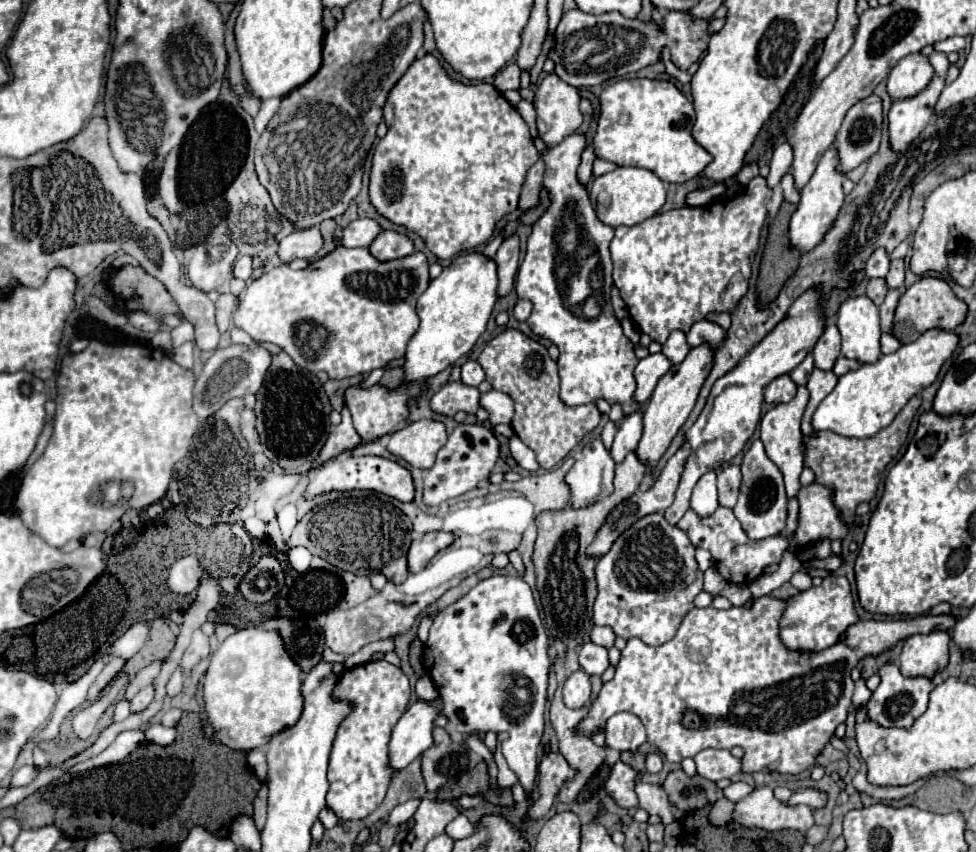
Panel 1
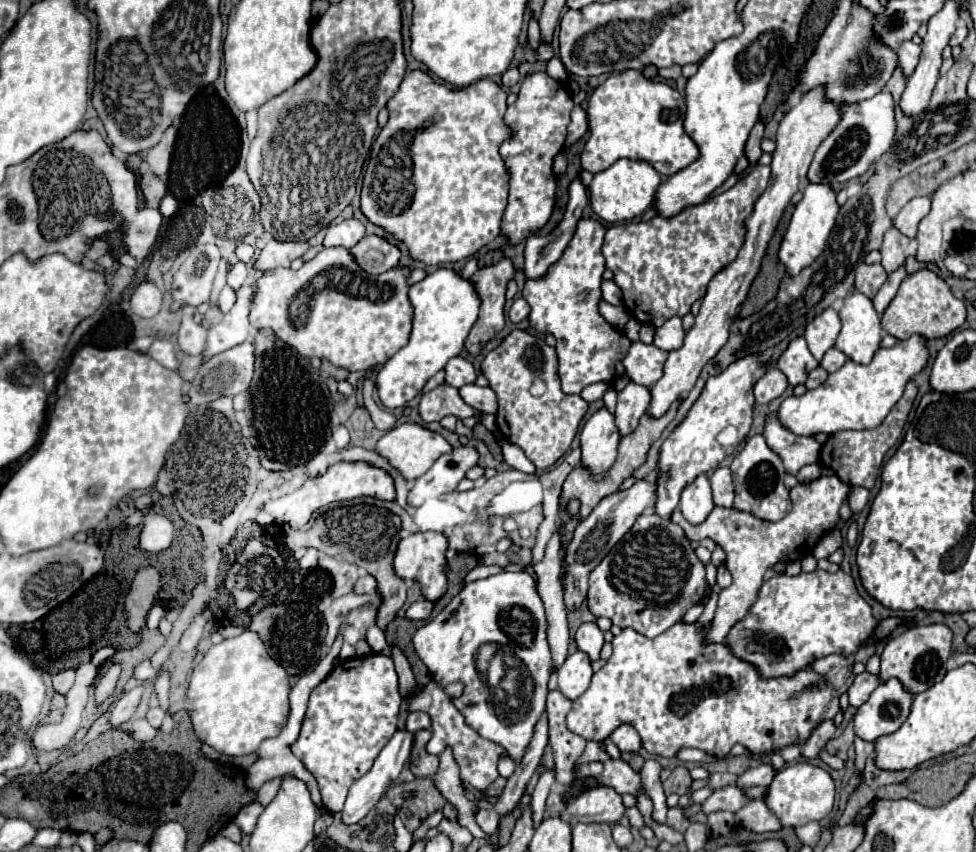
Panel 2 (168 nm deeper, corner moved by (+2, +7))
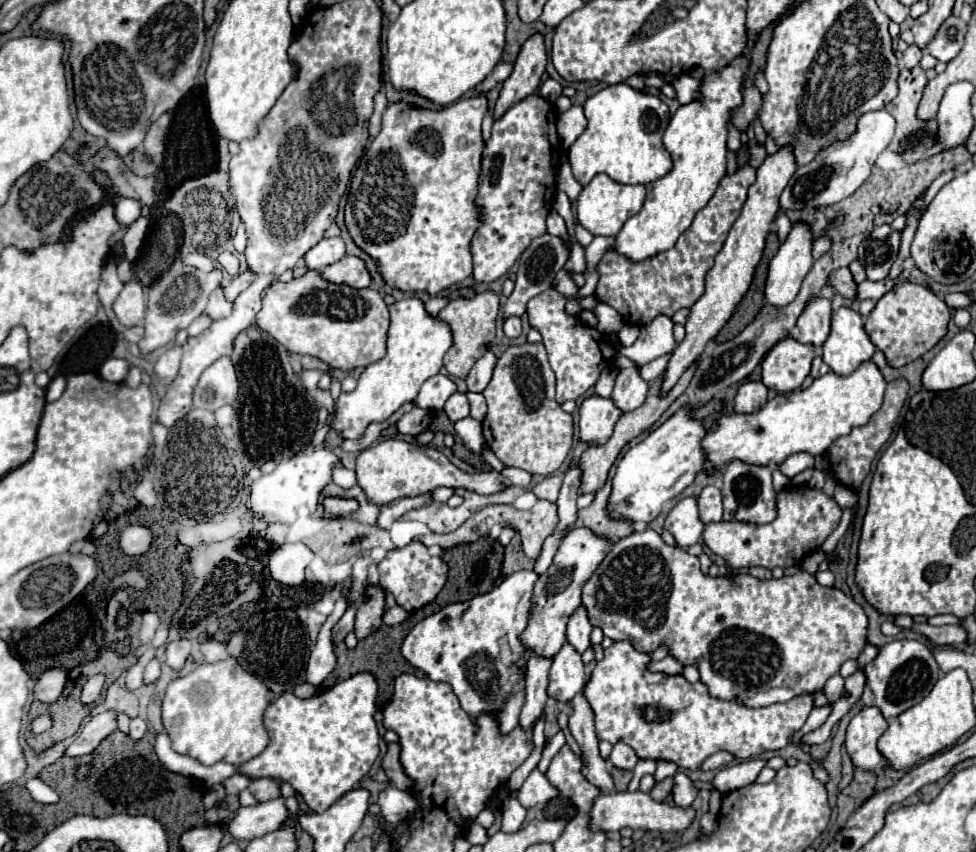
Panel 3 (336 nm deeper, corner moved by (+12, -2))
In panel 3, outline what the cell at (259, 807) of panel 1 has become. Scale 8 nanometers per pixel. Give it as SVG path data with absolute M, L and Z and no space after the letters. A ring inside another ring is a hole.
M258 778L258 780L252 780L252 784L248 786L248 790L252 792L252 796L258 800L258 802L268 802L268 800L274 800L280 796L280 790L278 790L278 784L270 778Z

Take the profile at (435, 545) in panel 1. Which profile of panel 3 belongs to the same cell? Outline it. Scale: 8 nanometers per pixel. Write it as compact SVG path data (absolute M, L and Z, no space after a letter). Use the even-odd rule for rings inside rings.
M410 542L404 548L390 550L384 560L378 564L380 572L380 586L386 592L392 592L398 606L402 606L408 612L414 612L418 608L424 608L428 602L432 602L438 592L442 590L448 574L448 566L440 556L432 556L428 548L422 542Z

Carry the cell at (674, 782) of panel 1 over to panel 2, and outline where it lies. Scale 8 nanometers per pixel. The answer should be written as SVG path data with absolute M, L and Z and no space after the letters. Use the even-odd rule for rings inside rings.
M676 767L672 771L672 775L664 781L664 793L670 795L670 793L678 793L678 795L690 795L688 787L690 787L692 779L690 779L690 773L686 767Z

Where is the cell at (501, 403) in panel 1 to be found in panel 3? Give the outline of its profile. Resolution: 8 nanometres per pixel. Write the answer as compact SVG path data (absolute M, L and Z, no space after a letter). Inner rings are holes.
M460 392L452 394L452 396L446 400L446 404L444 404L444 412L448 414L448 418L450 418L452 422L466 418L466 416L470 414L470 402L468 402L466 394L460 394Z

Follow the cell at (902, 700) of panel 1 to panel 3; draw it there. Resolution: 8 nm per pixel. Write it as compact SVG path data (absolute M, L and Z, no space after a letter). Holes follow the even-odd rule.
M864 706L848 724L846 750L854 766L864 770L884 768L884 756L878 752L876 742L886 732L888 722L876 706Z

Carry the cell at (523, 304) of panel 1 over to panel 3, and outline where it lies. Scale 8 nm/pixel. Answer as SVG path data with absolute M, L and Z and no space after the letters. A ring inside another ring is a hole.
M510 316L504 320L504 334L508 338L518 338L520 332L522 332L522 322L518 316Z

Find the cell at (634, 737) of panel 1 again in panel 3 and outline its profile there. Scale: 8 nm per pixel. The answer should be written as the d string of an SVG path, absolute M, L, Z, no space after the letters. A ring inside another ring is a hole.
M618 742L614 744L612 748L612 754L610 754L610 762L616 766L616 768L622 768L622 770L632 770L638 762L638 756L634 754L634 750L624 744L624 742Z

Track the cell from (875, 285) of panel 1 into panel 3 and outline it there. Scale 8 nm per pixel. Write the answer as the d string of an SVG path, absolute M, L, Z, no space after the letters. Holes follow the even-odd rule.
M838 268L838 270L830 276L830 282L832 282L832 286L834 286L844 298L858 300L858 296L856 296L856 288L858 288L858 284L854 282L852 272L850 272L848 268Z

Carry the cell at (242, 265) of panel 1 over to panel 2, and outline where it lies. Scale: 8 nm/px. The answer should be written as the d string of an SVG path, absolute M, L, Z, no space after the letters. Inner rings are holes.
M236 263L236 265L228 271L228 285L230 285L234 291L238 291L238 289L244 285L246 275L248 275L246 265L244 265L244 263Z

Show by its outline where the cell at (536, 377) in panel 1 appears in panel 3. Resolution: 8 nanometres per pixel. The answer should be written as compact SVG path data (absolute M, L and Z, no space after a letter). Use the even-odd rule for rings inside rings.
M526 342L522 346L510 346L498 358L492 380L484 390L484 398L488 402L488 414L482 420L482 426L484 426L486 444L494 450L494 454L500 458L502 464L522 468L530 474L542 474L542 476L548 476L560 468L560 464L570 452L574 426L572 426L572 414L564 412L562 406L554 400L554 386L556 386L556 378L548 364L546 350L542 344Z

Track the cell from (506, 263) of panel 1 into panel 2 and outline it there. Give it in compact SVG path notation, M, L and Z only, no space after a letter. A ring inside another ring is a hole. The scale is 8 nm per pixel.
M500 259L496 265L484 267L470 277L480 299L480 313L470 329L464 349L478 357L484 345L504 329L504 305L506 305L506 285L514 277L514 267L510 259Z

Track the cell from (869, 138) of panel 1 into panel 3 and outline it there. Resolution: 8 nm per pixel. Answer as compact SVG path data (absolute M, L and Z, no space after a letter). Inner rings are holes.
M874 110L862 114L862 118L858 118L856 132L850 134L850 138L830 144L826 150L820 150L810 164L800 166L796 170L796 174L790 178L788 186L780 196L782 210L828 206L854 194L862 186L862 182L866 182L866 178L870 176L870 170L878 154L890 144L892 136L894 136L894 118L886 110Z

